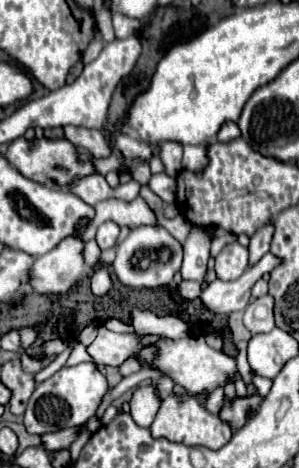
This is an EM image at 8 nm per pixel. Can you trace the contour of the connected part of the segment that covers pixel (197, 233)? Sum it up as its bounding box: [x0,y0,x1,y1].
[182,227,210,281]

